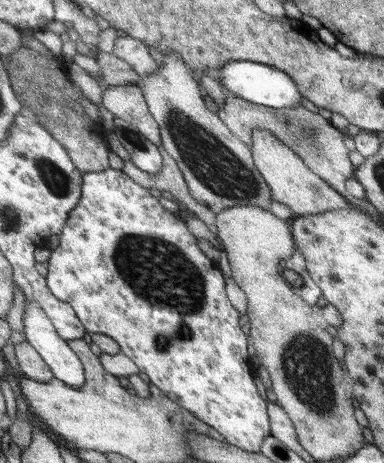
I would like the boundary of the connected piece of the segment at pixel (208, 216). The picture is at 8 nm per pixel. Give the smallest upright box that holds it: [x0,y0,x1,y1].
[154,144,218,236]

